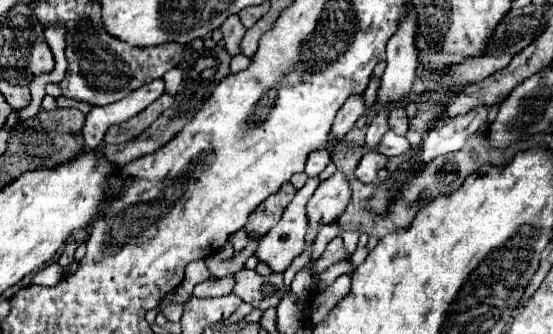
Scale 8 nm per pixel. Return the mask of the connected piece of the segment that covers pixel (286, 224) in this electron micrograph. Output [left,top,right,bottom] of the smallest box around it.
[255,177,319,273]

